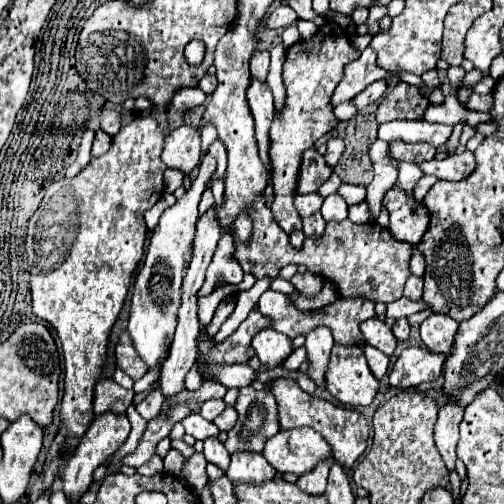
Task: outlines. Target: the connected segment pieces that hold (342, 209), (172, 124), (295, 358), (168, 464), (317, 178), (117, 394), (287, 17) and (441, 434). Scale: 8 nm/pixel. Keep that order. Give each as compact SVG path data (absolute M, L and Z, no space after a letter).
M331 194L325 198L323 206L321 206L321 216L329 222L343 222L347 218L347 202L339 196L339 194Z
M197 86L195 88L183 88L181 92L177 92L177 96L173 96L171 104L167 106L167 130L181 126L185 120L185 114L189 110L205 104L205 100L207 100L205 92L201 92Z
M297 348L291 356L289 356L289 360L285 360L283 362L283 368L287 368L287 370L299 370L299 366L305 362L305 348Z
M169 450L169 454L163 458L163 470L165 474L171 474L171 476L179 476L183 464L185 464L185 458L177 450Z
M309 148L309 150L303 154L297 192L299 192L299 194L317 192L319 186L321 186L323 182L327 182L331 174L333 174L333 170L331 170L329 166L325 166L323 156L321 156L315 148Z
M101 378L95 384L95 394L93 394L93 412L105 412L105 410L113 410L113 412L125 412L127 406L133 400L133 390L125 390L121 388L117 382L113 382L111 378Z
M281 4L273 12L269 12L269 16L263 20L263 28L277 30L277 28L287 28L287 26L291 26L295 22L297 22L295 10L289 8L287 4Z
M447 402L439 408L439 418L435 422L435 444L447 466L447 470L455 470L455 448L459 442L459 422L463 420L463 406L457 402Z

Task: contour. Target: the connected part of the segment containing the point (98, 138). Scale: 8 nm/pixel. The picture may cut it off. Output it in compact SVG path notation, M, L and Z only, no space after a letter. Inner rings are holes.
M97 130L95 132L95 140L93 140L93 146L91 146L91 156L101 156L109 150L109 144L111 144L111 136L107 136L103 130Z

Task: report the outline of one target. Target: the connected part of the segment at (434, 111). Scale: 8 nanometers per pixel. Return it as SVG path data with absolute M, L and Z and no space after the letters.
M445 98L445 104L441 106L429 106L425 110L423 116L425 122L439 122L439 124L469 124L469 126L477 126L481 122L491 122L493 116L485 114L485 112L469 112L461 106L461 102L457 98Z

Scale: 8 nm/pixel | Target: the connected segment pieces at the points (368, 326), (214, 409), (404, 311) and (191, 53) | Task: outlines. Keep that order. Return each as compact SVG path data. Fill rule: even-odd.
M379 318L365 320L365 322L361 324L361 332L363 332L363 336L365 336L365 340L367 340L369 346L373 346L373 348L385 352L387 356L391 356L391 354L395 352L397 340L395 340L391 328L389 328L385 322L381 322Z
M205 400L205 402L201 404L199 414L201 414L205 420L213 422L223 410L225 410L225 402L223 402L223 400Z
M405 296L391 302L387 306L387 316L389 318L403 318L403 316L411 316L415 312L423 312L423 310L429 310L429 306L423 302L423 300L407 300Z
M193 40L193 42L187 44L187 48L185 48L185 56L187 56L189 64L199 64L199 62L203 60L203 54L205 54L205 46L203 46L203 42Z

